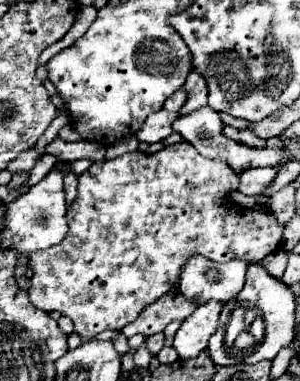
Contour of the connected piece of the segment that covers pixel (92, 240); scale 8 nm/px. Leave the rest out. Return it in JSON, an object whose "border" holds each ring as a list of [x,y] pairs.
{"border":[[[186,141],[154,155],[134,151],[112,161],[96,161],[78,179],[78,197],[66,215],[70,227],[68,237],[56,247],[32,253],[28,259],[34,271],[28,295],[38,309],[60,311],[70,317],[82,341],[90,341],[108,329],[120,331],[136,321],[144,307],[166,293],[178,291],[180,271],[188,257],[202,255],[214,263],[228,263],[232,259],[258,263],[274,253],[282,241],[284,225],[276,221],[270,209],[254,211],[232,201],[230,195],[238,191],[240,173],[232,171],[222,159],[204,159]]]}

